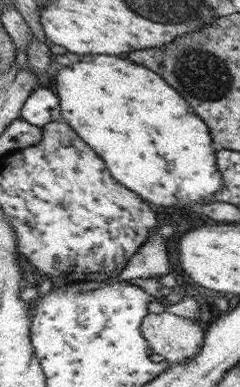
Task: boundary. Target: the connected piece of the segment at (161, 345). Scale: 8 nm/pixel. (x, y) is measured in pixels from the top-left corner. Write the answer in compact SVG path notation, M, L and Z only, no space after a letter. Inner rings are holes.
M167 312L148 314L142 329L153 353L164 357L170 365L194 360L206 338L205 326Z

